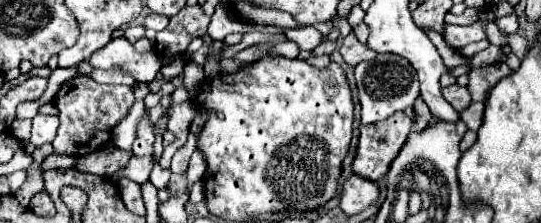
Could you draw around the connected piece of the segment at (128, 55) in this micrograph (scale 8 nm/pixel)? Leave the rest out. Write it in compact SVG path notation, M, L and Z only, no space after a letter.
M114 39L110 41L110 45L106 45L104 49L100 49L98 53L94 53L88 63L94 69L120 69L128 75L132 75L138 83L150 83L158 71L162 69L162 59L156 57L156 51L148 51L148 53L138 53L132 43L124 45L124 47L116 47L114 43L124 41L124 39Z

